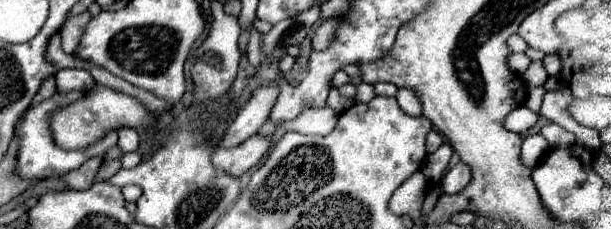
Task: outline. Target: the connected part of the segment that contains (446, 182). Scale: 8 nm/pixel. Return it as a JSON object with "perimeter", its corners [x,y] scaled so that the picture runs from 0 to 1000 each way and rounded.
{"perimeter":[[[751,707],[745,734],[738,734],[725,786],[722,786],[722,830],[728,847],[748,847],[755,838],[764,803],[771,795],[771,734],[758,707]]]}

